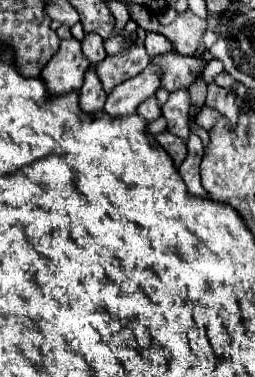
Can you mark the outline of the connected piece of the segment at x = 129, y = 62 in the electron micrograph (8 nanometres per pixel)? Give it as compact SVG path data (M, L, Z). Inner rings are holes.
M140 30L134 46L130 46L126 52L106 56L98 64L96 72L98 72L106 92L110 92L114 86L122 84L124 80L138 76L150 64L150 56L146 54L146 48L142 42L144 42L144 32Z

